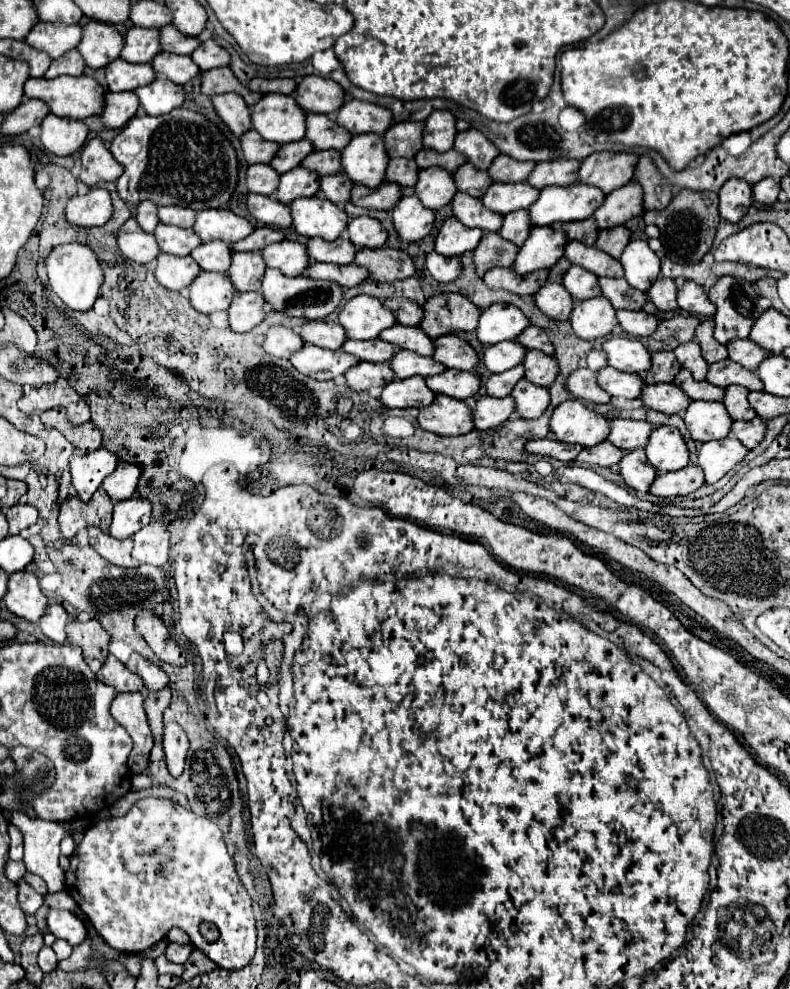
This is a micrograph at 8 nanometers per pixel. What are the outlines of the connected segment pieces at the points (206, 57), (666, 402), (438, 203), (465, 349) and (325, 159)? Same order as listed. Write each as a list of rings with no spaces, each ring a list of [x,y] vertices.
[[[207,40],[203,42],[193,54],[191,54],[193,62],[201,68],[201,70],[211,70],[211,68],[219,68],[219,66],[227,66],[229,64],[229,54],[227,50],[223,50],[215,40]]]
[[[653,384],[645,386],[639,400],[645,408],[663,414],[683,414],[685,406],[691,402],[675,384]]]
[[[427,168],[419,172],[417,184],[415,184],[415,196],[421,200],[423,206],[429,210],[439,210],[441,206],[449,204],[455,190],[455,184],[451,182],[451,174],[439,168]]]
[[[447,334],[443,338],[437,338],[433,344],[435,344],[433,360],[455,370],[475,370],[477,354],[463,338]]]
[[[325,150],[325,152],[311,152],[303,162],[301,162],[303,168],[311,170],[311,172],[317,172],[321,178],[323,176],[329,176],[329,174],[335,174],[341,170],[339,166],[339,150]]]

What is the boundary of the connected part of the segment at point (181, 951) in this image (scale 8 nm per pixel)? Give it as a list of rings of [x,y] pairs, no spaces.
[[[168,943],[165,956],[171,960],[171,962],[187,962],[189,954],[193,952],[193,946],[189,945],[180,945],[177,943]]]

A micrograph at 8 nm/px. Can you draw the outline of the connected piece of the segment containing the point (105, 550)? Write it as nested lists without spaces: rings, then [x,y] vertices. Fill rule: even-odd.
[[[89,528],[87,534],[89,534],[89,546],[93,546],[95,552],[99,552],[109,564],[121,566],[121,568],[137,568],[139,566],[131,558],[131,550],[133,550],[131,538],[115,540],[115,538],[111,538],[109,532],[103,532],[99,528]]]

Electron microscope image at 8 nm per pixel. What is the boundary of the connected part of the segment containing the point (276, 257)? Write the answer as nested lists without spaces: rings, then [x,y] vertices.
[[[283,240],[277,244],[265,246],[261,250],[261,256],[263,256],[267,268],[277,268],[285,276],[299,276],[309,264],[303,244],[291,242],[291,240]]]

